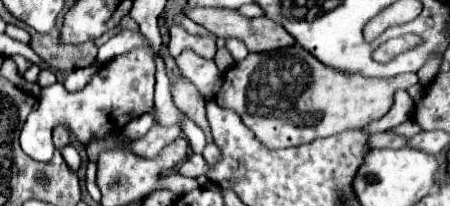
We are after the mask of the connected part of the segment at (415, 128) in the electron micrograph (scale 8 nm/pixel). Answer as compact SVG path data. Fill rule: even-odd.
M408 120L408 122L392 128L392 130L396 130L396 134L404 134L406 138L412 138L412 136L416 136L422 128L420 128L420 124L418 124L416 120Z

